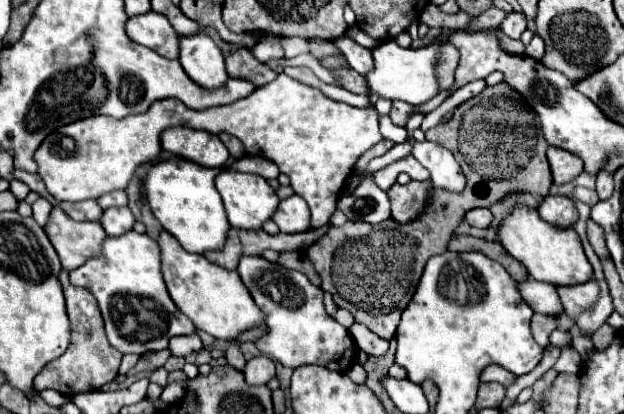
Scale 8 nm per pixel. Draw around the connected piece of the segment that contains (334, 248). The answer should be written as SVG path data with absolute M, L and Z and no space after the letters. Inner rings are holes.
M505 84L485 88L479 96L463 102L447 124L437 124L427 130L425 136L453 152L467 180L463 192L453 194L433 187L431 198L427 198L427 210L413 222L399 224L389 218L381 224L367 224L347 220L339 228L331 226L307 250L313 268L323 280L323 292L331 292L339 308L349 310L357 324L365 324L385 340L395 336L401 314L419 284L427 260L447 250L447 242L467 210L491 206L509 192L547 196L553 186L553 176L545 158L549 144L537 126L535 114L521 96ZM469 158L485 162L485 174L477 172L469 164Z

